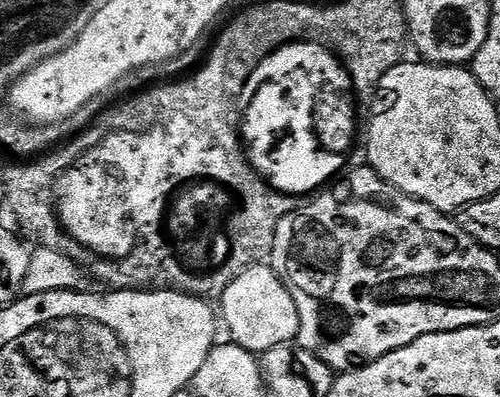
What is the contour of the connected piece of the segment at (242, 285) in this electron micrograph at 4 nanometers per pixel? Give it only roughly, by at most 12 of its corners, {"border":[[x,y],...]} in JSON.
{"border":[[272,268],[224,286],[223,325],[254,355],[290,344],[299,311]]}

